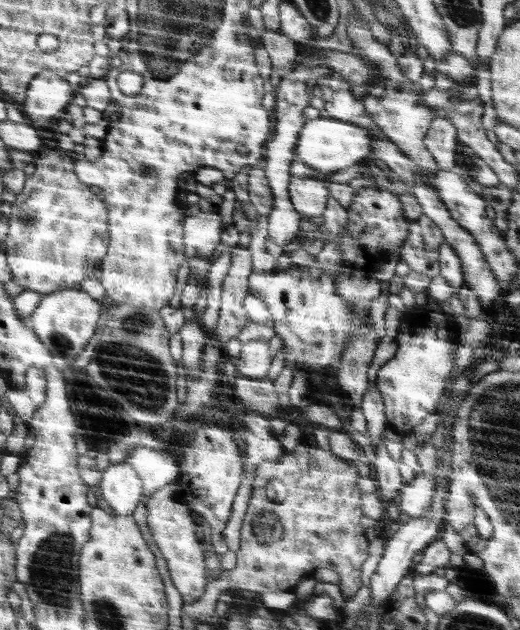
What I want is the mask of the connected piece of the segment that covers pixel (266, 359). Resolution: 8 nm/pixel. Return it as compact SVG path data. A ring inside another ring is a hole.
M252 339L243 344L241 355L235 360L236 370L241 376L267 378L273 360L268 343L268 340Z

